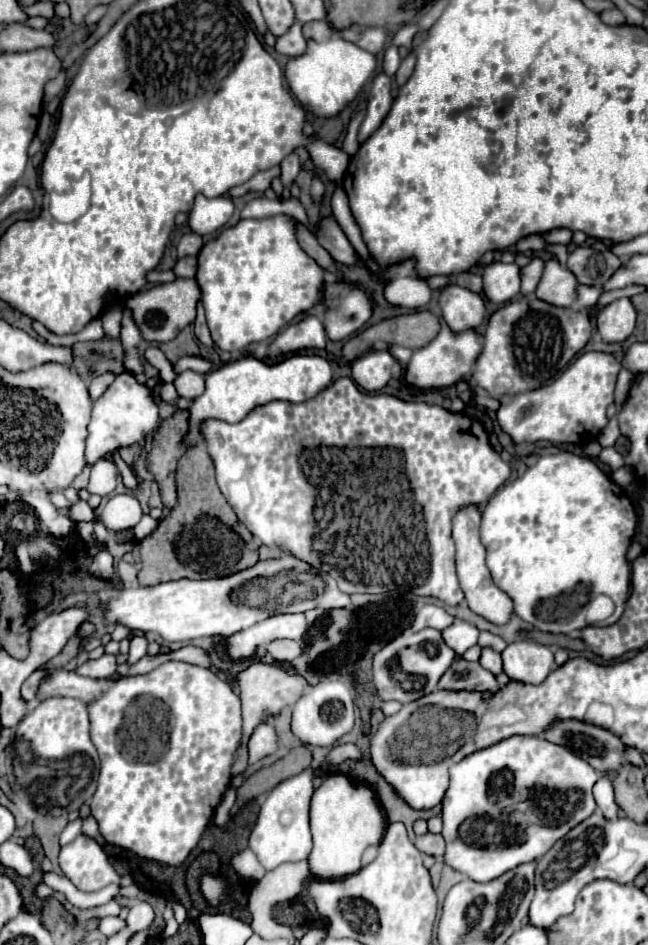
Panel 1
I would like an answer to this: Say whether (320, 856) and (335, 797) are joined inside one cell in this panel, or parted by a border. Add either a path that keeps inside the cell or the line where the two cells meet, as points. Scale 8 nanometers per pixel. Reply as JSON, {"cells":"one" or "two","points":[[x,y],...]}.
{"cells":"one","points":[[342,827]]}

